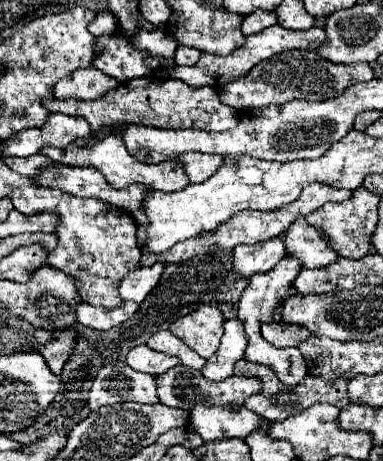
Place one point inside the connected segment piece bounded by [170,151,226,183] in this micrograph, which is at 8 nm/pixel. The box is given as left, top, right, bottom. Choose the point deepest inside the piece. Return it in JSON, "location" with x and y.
{"location":[197,166]}

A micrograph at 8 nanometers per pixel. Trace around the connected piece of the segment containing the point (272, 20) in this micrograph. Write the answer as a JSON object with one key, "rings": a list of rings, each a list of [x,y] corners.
{"rings":[[[258,9],[252,15],[244,17],[244,21],[242,21],[242,33],[244,35],[252,35],[252,33],[258,33],[258,31],[262,31],[266,27],[276,25],[276,23],[278,21],[276,21],[276,13],[274,11],[262,11],[262,9]]]}

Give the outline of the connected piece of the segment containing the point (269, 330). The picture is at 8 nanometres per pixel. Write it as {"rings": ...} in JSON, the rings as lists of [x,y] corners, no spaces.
{"rings":[[[266,323],[262,327],[262,337],[274,347],[298,347],[300,341],[308,339],[312,333],[306,327],[292,323]]]}

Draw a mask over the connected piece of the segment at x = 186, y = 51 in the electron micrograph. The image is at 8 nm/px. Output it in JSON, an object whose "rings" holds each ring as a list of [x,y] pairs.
{"rings":[[[178,47],[176,49],[176,57],[174,57],[174,61],[178,63],[178,65],[196,65],[198,63],[198,59],[200,59],[200,51],[196,51],[196,49],[192,49],[192,47]]]}

